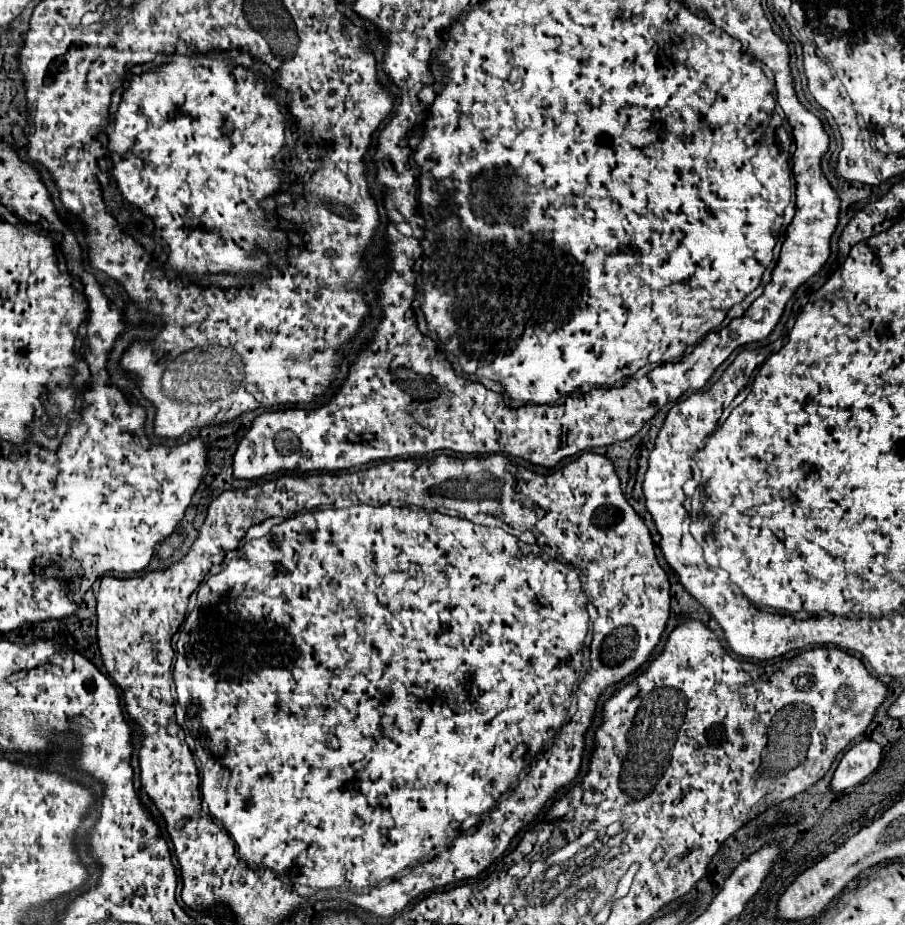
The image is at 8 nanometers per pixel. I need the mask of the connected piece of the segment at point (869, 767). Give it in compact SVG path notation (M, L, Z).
M858 742L847 750L832 776L830 792L844 792L855 787L868 774L872 774L882 760L882 748L876 742Z

